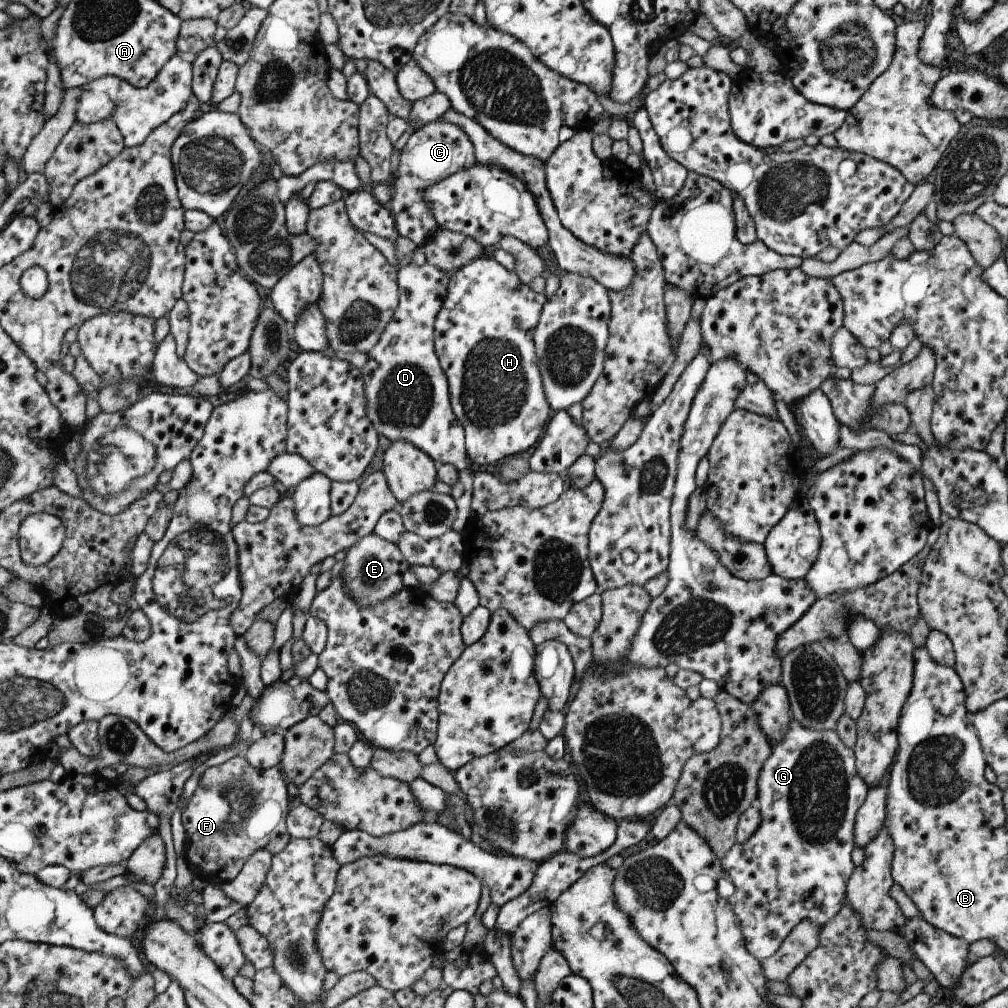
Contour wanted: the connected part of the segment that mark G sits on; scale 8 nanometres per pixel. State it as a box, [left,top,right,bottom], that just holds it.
[720,718,868,962]

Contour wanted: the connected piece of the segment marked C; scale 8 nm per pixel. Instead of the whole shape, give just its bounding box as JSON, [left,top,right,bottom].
[386,121,475,247]

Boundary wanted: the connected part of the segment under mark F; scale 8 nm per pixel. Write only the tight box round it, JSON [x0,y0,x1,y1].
[180,754,291,885]

